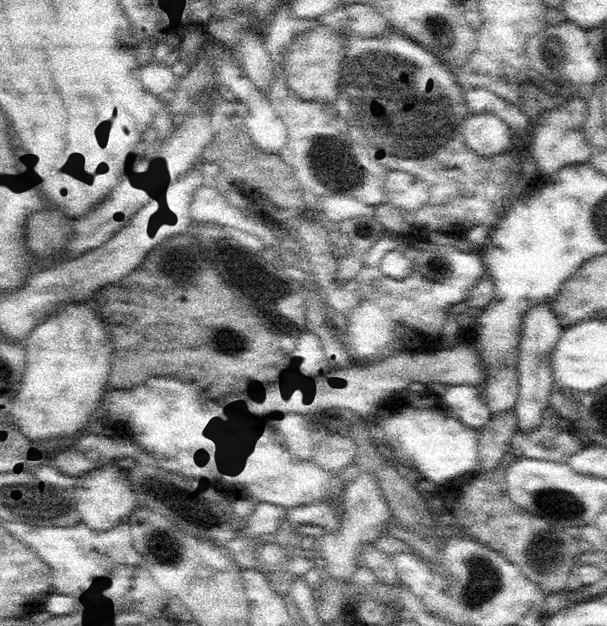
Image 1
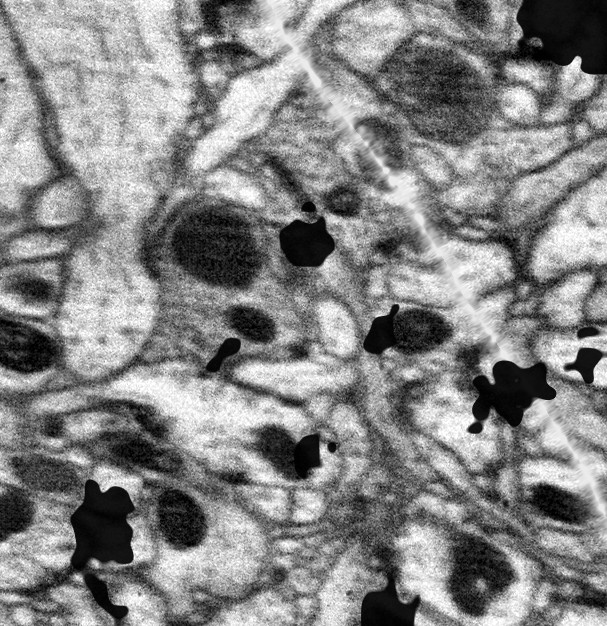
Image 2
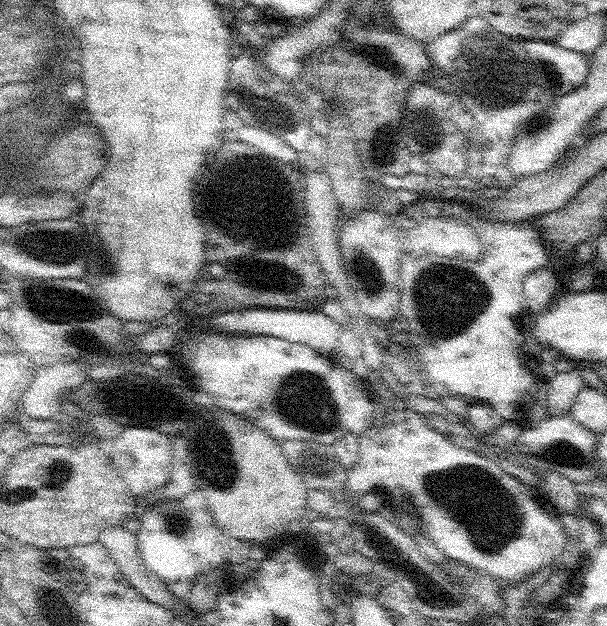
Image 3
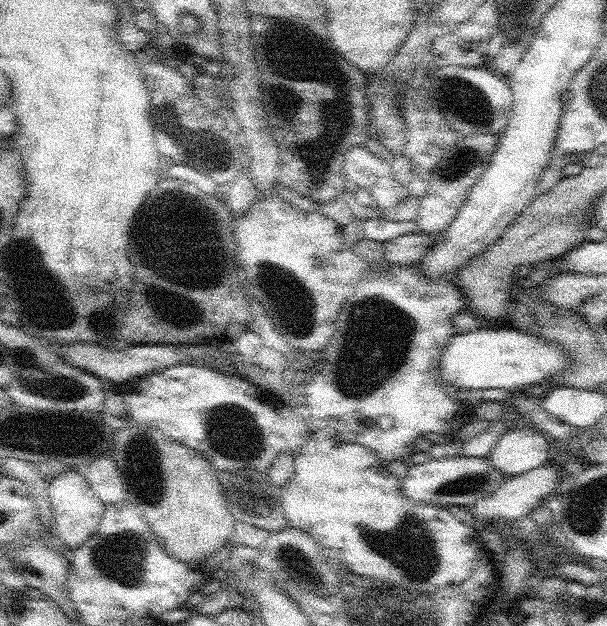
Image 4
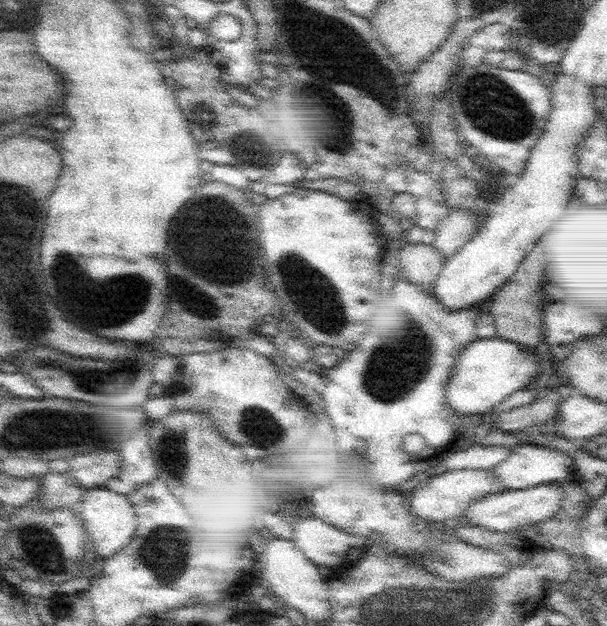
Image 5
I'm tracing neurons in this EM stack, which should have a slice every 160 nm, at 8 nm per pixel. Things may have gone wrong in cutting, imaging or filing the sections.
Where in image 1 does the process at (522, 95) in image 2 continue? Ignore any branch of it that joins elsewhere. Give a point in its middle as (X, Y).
(487, 134)

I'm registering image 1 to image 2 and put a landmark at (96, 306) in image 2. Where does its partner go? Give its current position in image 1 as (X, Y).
(66, 331)

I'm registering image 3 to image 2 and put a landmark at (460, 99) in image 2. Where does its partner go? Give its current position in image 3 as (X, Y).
(504, 71)

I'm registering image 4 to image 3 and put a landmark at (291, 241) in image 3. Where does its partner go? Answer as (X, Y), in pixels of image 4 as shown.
(219, 277)

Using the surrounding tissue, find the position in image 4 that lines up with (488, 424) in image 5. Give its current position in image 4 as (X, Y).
(456, 421)

